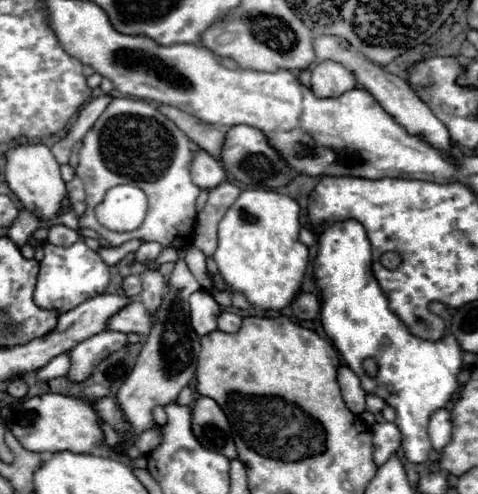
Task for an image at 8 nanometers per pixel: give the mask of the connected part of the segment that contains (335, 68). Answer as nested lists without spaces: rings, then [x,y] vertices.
[[[318,63],[312,69],[312,79],[310,79],[310,89],[316,97],[340,97],[342,93],[350,91],[356,87],[356,79],[340,67],[340,63]]]

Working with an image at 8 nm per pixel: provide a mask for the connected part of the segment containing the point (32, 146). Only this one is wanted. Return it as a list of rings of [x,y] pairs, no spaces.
[[[24,143],[6,151],[6,183],[22,205],[42,219],[52,219],[62,211],[62,201],[66,199],[66,185],[60,177],[60,165],[56,163],[52,151],[44,143]]]

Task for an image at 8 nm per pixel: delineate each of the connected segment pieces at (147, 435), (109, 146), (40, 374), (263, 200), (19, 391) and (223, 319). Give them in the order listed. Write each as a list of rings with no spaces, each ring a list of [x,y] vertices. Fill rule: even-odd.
[[[154,425],[150,431],[144,431],[142,435],[136,437],[136,447],[148,455],[150,451],[154,451],[162,441],[162,427],[160,425]]]
[[[114,97],[94,127],[84,135],[78,151],[76,177],[84,183],[86,211],[80,217],[80,229],[92,229],[104,237],[112,247],[118,247],[130,239],[158,241],[162,247],[186,247],[192,243],[192,231],[196,221],[196,197],[200,189],[190,179],[190,139],[152,103],[132,97]],[[126,183],[142,189],[148,195],[148,215],[136,231],[108,233],[106,227],[96,221],[96,207],[104,201],[108,189]]]
[[[62,353],[62,355],[50,359],[44,367],[40,367],[36,371],[36,377],[40,381],[48,381],[48,379],[54,379],[54,377],[64,377],[68,373],[68,369],[70,369],[70,359],[68,359],[66,353]]]
[[[244,189],[218,225],[218,249],[214,253],[218,273],[258,311],[280,311],[298,295],[308,267],[306,245],[298,239],[298,211],[298,203],[288,195]]]
[[[16,377],[16,379],[12,379],[12,381],[10,381],[8,395],[16,397],[16,399],[22,399],[26,393],[28,393],[28,385],[26,385],[26,383],[24,383],[20,377]]]
[[[222,311],[218,315],[218,329],[224,333],[236,333],[240,329],[240,323],[242,323],[242,317],[234,311]]]

